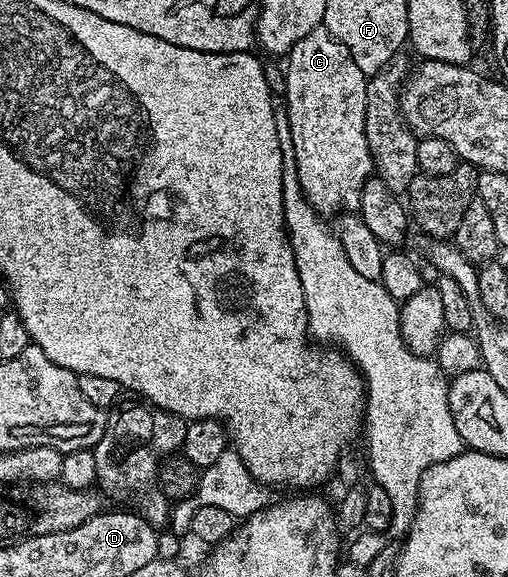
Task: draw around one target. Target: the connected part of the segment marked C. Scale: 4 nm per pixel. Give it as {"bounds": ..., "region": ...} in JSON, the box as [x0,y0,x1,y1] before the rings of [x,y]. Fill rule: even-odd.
{"bounds":[284,27,374,215],"region":[[[321,27],[313,29],[304,35],[304,39],[300,39],[300,43],[291,47],[285,61],[287,91],[284,105],[292,131],[292,147],[296,147],[296,170],[306,202],[323,215],[357,210],[362,203],[364,183],[374,169],[374,158],[370,155],[368,139],[364,135],[364,91],[368,79],[360,67],[356,67],[345,47]]]}

